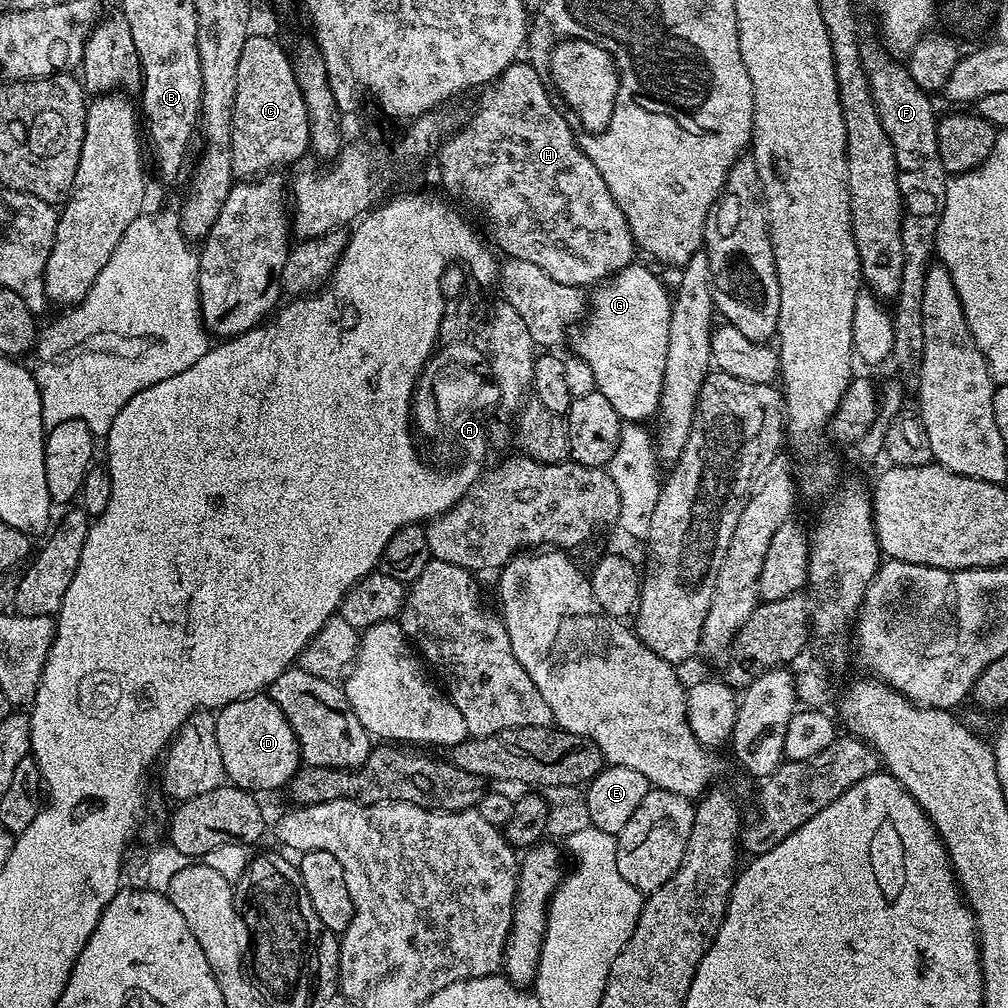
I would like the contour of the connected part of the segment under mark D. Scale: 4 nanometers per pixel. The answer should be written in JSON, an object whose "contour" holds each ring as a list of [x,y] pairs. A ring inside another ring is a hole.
{"contour":[[[267,694],[247,696],[238,702],[230,702],[216,712],[218,750],[222,750],[224,775],[238,788],[261,794],[272,792],[292,780],[302,767],[300,747],[286,722],[286,714],[278,710]]]}

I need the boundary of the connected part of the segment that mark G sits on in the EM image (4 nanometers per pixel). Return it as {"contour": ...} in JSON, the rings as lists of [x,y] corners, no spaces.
{"contour":[[[633,262],[626,265],[621,272],[615,272],[600,281],[591,292],[590,315],[583,321],[584,329],[573,338],[572,348],[584,359],[585,366],[592,371],[592,376],[596,379],[595,387],[609,400],[610,406],[614,406],[621,421],[651,421],[660,410],[662,374],[666,374],[666,346],[670,342],[672,313],[672,296],[669,289],[668,292],[664,289],[663,282],[650,269],[643,268],[639,262]]]}

